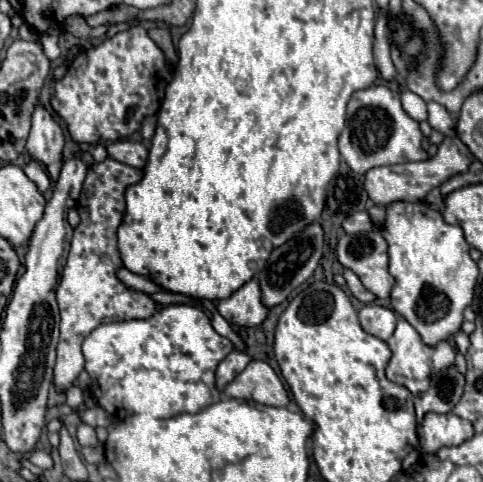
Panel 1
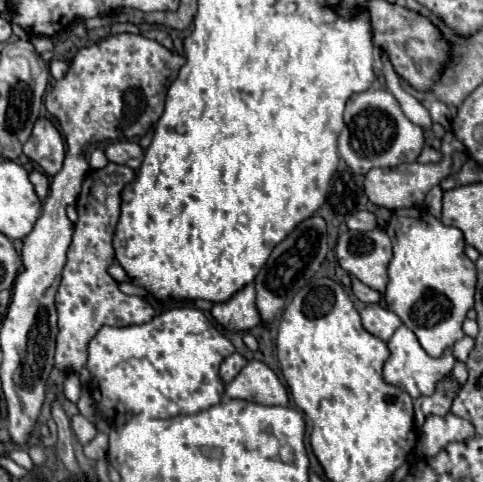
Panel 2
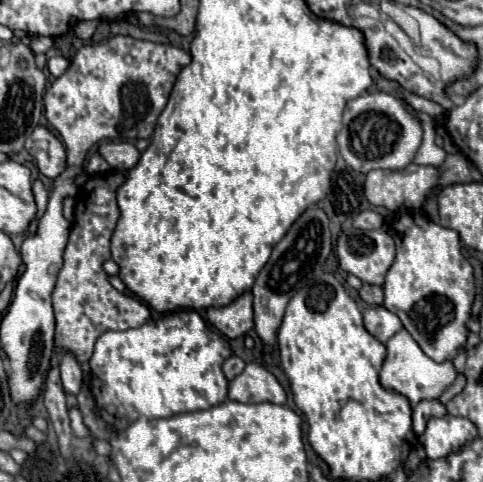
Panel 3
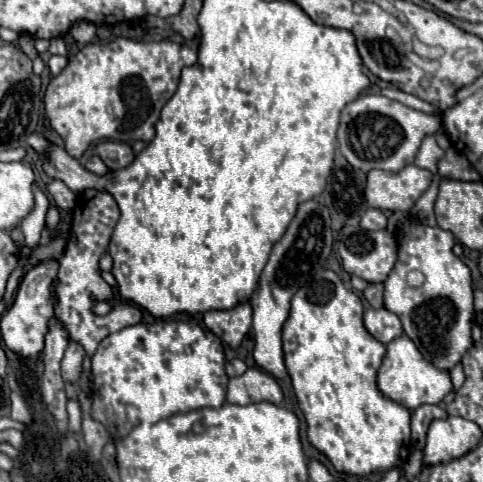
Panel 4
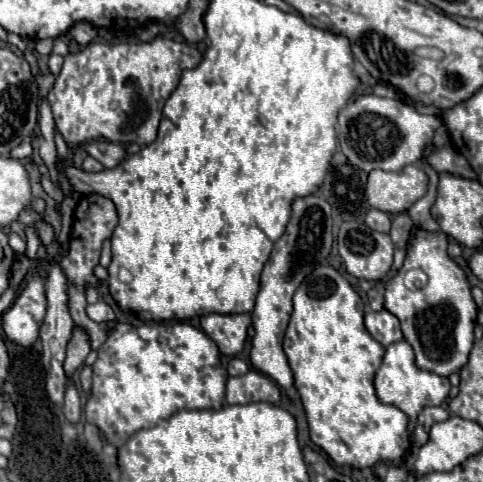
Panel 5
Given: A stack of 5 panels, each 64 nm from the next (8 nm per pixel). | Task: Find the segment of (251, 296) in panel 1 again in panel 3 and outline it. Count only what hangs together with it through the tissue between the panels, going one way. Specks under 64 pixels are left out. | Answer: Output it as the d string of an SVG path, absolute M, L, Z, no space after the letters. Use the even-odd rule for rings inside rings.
M244 292L228 306L208 308L208 322L226 338L244 336L254 328L254 310L252 310L252 294Z

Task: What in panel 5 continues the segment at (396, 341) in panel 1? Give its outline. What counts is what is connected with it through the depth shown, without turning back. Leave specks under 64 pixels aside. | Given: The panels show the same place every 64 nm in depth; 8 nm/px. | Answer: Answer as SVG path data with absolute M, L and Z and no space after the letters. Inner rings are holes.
M400 340L400 342L390 344L386 348L382 366L376 372L374 386L376 386L376 394L378 394L378 398L382 402L392 404L392 406L396 406L396 408L400 408L402 412L408 414L408 418L410 418L410 430L416 424L416 416L418 416L420 408L440 406L446 400L446 396L450 394L450 382L448 382L448 378L438 376L434 372L428 372L428 370L422 370L422 368L416 366L414 350L412 350L412 346L406 340Z

